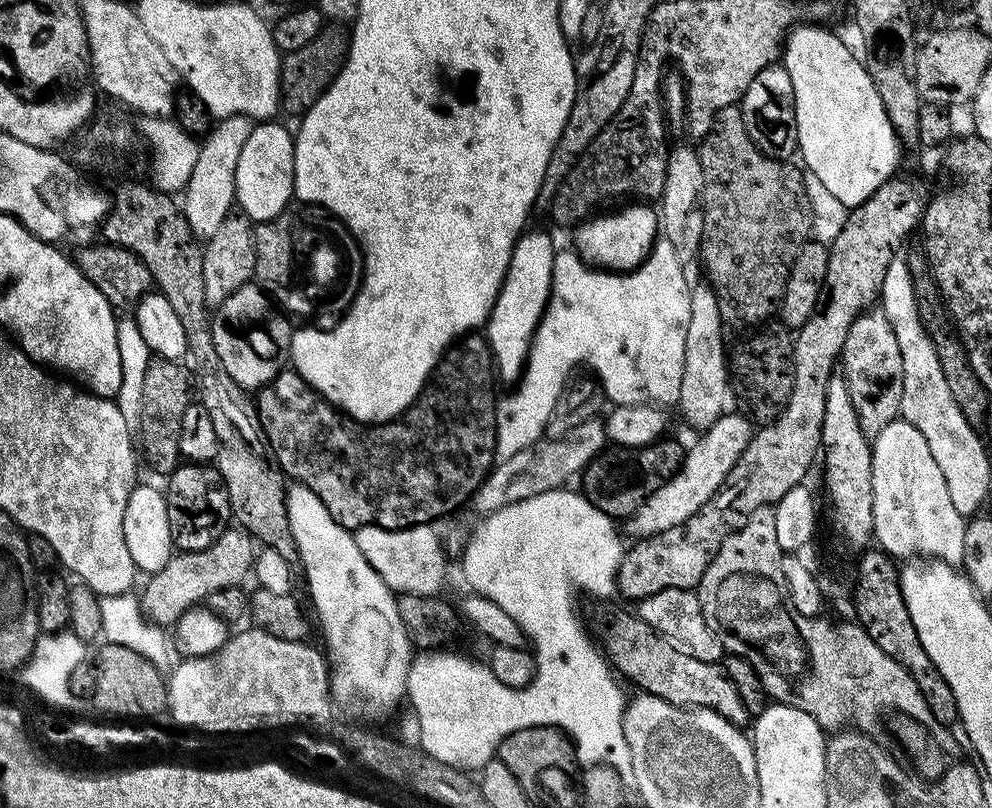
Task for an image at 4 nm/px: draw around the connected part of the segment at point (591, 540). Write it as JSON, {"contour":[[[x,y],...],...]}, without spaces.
{"contour":[[[566,491],[538,494],[488,514],[479,521],[476,533],[473,531],[467,537],[462,553],[468,588],[496,602],[506,614],[510,614],[530,641],[534,653],[534,675],[530,683],[525,688],[506,686],[498,682],[487,663],[479,664],[464,656],[436,654],[431,660],[428,657],[431,655],[420,654],[412,661],[406,700],[416,711],[416,728],[420,731],[418,744],[430,754],[430,758],[438,758],[438,762],[446,766],[482,770],[497,755],[506,737],[530,726],[559,728],[572,741],[581,765],[608,764],[624,770],[632,763],[624,733],[626,695],[620,689],[621,681],[597,641],[588,637],[576,613],[576,588],[592,596],[608,596],[616,592],[616,571],[626,548],[620,545],[620,536],[612,525],[615,524],[613,517],[598,510],[598,506],[590,503],[579,491]]]}

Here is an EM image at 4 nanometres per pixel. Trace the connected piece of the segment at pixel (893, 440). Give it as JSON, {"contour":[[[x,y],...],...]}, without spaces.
{"contour":[[[902,418],[890,422],[871,441],[872,445],[872,485],[874,486],[874,526],[872,535],[875,543],[893,558],[931,558],[944,564],[959,565],[964,558],[962,534],[966,517],[954,510],[954,501],[950,499],[950,490],[946,490],[946,478],[942,478],[942,469],[934,462],[926,438]]]}

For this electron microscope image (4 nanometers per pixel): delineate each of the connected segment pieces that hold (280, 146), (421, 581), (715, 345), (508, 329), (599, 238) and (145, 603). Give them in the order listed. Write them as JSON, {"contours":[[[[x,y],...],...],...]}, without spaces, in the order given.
{"contours":[[[[260,122],[253,127],[250,138],[246,142],[246,146],[242,146],[242,154],[238,154],[238,170],[236,171],[236,204],[239,211],[247,216],[253,222],[261,220],[272,220],[275,216],[280,216],[289,207],[288,203],[293,203],[294,189],[296,187],[296,145],[294,143],[293,133],[287,132],[282,125],[276,124],[277,122]]],[[[368,524],[365,528],[355,529],[358,550],[374,566],[374,570],[386,582],[386,586],[397,594],[409,592],[419,596],[434,596],[444,584],[445,545],[441,533],[427,524],[415,524],[413,528],[379,528],[377,524]]],[[[707,281],[691,287],[690,325],[686,332],[686,351],[679,398],[677,400],[685,420],[701,432],[724,414],[726,396],[730,394],[730,364],[724,348],[724,323],[718,310],[717,296]]],[[[525,231],[520,239],[512,245],[510,266],[504,274],[504,283],[499,285],[496,294],[496,305],[488,313],[486,321],[486,335],[488,344],[492,348],[492,358],[495,371],[504,380],[519,381],[524,375],[524,366],[528,363],[528,351],[532,345],[532,335],[544,317],[544,309],[548,307],[548,296],[552,292],[552,271],[557,249],[552,248],[552,240],[544,232]]],[[[632,202],[629,205],[629,208],[620,208],[605,216],[593,215],[575,229],[575,251],[589,265],[613,272],[627,272],[637,268],[648,257],[658,239],[657,209],[644,202]]],[[[239,526],[229,527],[228,531],[223,532],[220,539],[206,550],[177,551],[170,558],[170,562],[166,562],[166,566],[162,566],[162,570],[151,573],[147,577],[148,585],[145,586],[144,593],[139,593],[138,596],[144,615],[153,624],[175,625],[184,612],[207,601],[210,594],[214,594],[226,586],[243,585],[245,583],[244,575],[247,572],[249,575],[253,571],[257,551],[258,548],[253,537]]]]}

